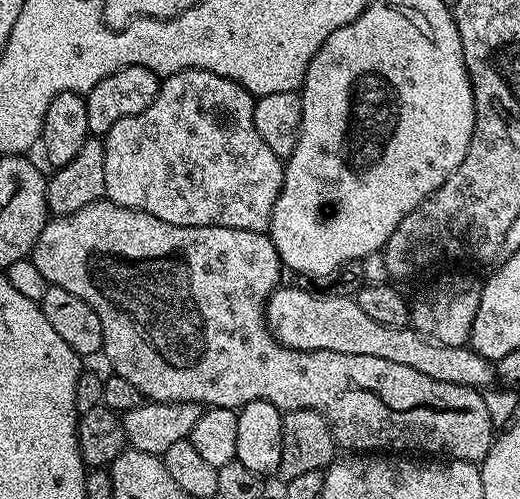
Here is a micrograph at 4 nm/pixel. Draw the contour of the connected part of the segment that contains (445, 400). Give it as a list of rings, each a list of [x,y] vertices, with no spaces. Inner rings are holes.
[[[108,198],[99,199],[90,205],[86,205],[82,209],[78,209],[69,215],[57,215],[49,218],[48,224],[42,229],[42,233],[38,237],[38,241],[34,245],[30,256],[34,261],[34,265],[38,265],[42,277],[46,277],[46,281],[53,287],[61,287],[74,293],[74,297],[82,297],[82,301],[89,303],[94,309],[94,313],[98,313],[98,317],[102,321],[102,337],[104,338],[103,358],[108,358],[108,363],[112,366],[111,370],[118,377],[126,377],[126,381],[130,381],[130,385],[134,385],[134,389],[138,389],[144,395],[145,400],[154,403],[199,403],[205,408],[209,407],[230,407],[239,409],[244,407],[250,401],[270,401],[270,405],[277,407],[280,412],[287,413],[297,411],[298,409],[310,409],[311,411],[319,411],[321,417],[328,422],[328,426],[332,428],[332,436],[336,438],[337,444],[341,448],[345,447],[348,453],[420,453],[416,451],[429,451],[432,457],[447,457],[450,459],[465,459],[467,463],[476,463],[486,457],[486,453],[494,442],[494,430],[492,431],[492,411],[488,408],[488,403],[483,399],[481,392],[474,387],[463,387],[462,385],[454,385],[453,383],[443,383],[436,381],[434,377],[426,377],[426,373],[418,373],[418,369],[410,369],[410,365],[398,365],[398,361],[386,361],[383,357],[362,357],[354,353],[334,353],[333,351],[295,351],[289,347],[283,347],[272,335],[272,330],[268,327],[268,318],[264,315],[264,308],[268,299],[277,287],[281,286],[280,271],[282,272],[282,264],[280,262],[280,254],[278,249],[272,243],[271,234],[262,231],[251,231],[250,229],[234,229],[233,227],[183,227],[182,225],[170,225],[170,221],[158,221],[158,217],[154,217],[145,211],[139,209],[130,209],[123,207],[117,203],[112,203]]]

